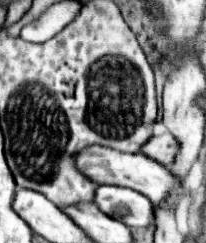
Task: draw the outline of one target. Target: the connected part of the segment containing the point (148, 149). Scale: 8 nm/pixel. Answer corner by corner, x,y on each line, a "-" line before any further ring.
166,132
162,136
152,136
144,146
142,146
142,154
146,154
148,158
170,166
174,162
174,152
178,150
178,142

